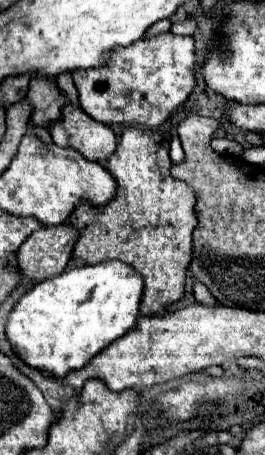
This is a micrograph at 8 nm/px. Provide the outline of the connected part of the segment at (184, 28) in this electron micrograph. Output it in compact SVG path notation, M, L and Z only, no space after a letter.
M184 18L182 22L172 24L172 34L184 34L184 36L196 36L198 34L198 22L194 18Z

